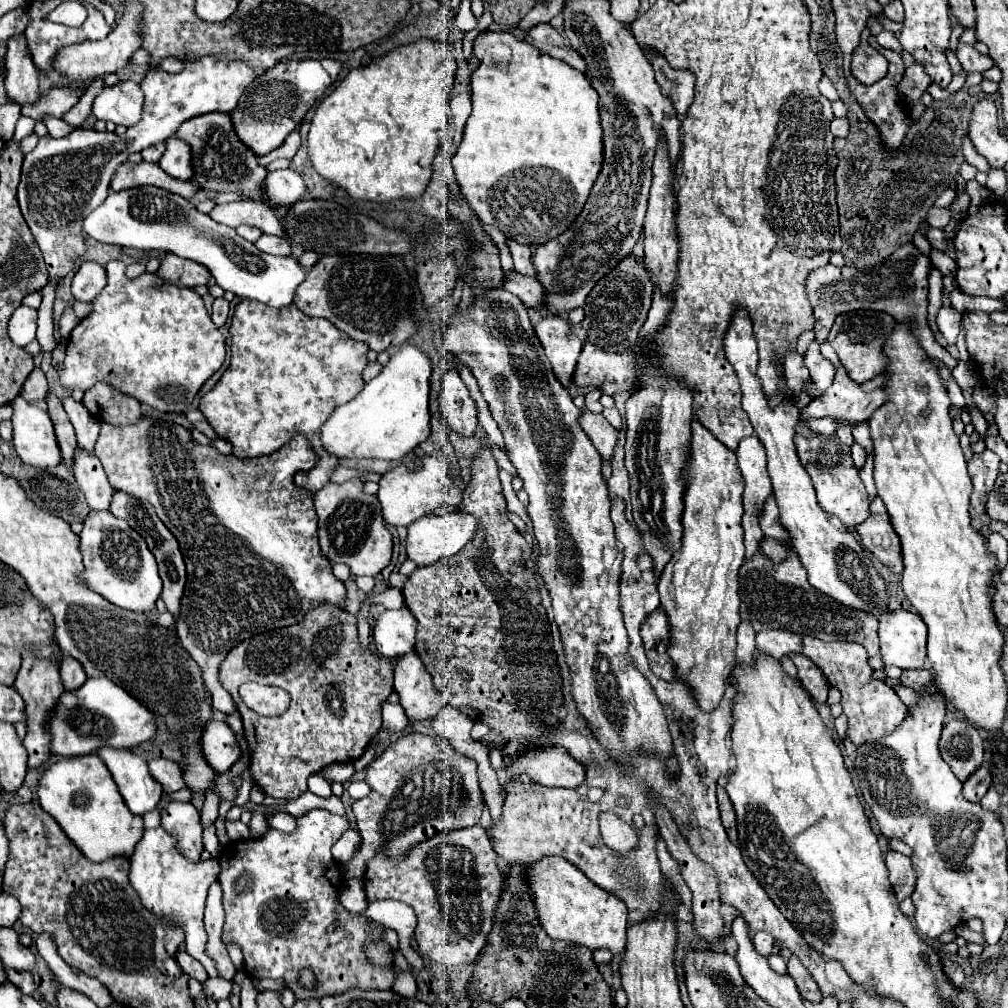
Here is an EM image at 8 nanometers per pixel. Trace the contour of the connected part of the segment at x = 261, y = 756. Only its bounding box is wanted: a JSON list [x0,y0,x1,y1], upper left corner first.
[220,606,396,800]

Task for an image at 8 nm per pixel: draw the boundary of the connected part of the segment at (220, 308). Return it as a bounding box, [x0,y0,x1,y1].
[212,298,230,326]

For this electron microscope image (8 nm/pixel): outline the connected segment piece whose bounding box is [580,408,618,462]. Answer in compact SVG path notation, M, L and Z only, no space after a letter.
M582 408L580 424L582 424L584 432L590 436L590 440L594 442L602 460L610 462L612 454L614 454L614 446L618 442L618 430L602 414L592 414L586 408Z

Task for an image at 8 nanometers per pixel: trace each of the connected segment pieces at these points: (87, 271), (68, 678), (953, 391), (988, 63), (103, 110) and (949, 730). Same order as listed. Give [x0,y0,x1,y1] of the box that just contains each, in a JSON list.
[[72,260,108,302],[60,656,88,690],[946,378,965,408],[956,44,994,72],[92,82,142,126],[940,720,984,782]]

